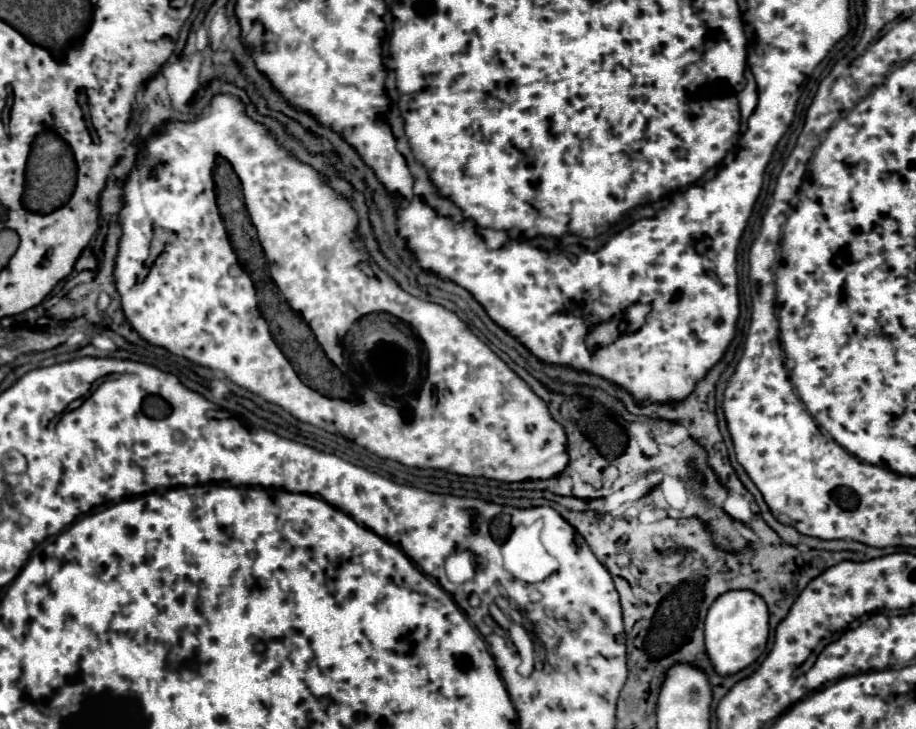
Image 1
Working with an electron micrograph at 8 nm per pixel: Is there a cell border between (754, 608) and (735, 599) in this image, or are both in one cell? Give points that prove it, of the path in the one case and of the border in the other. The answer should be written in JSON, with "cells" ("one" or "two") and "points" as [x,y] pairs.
{"cells":"one","points":[[742,602]]}

